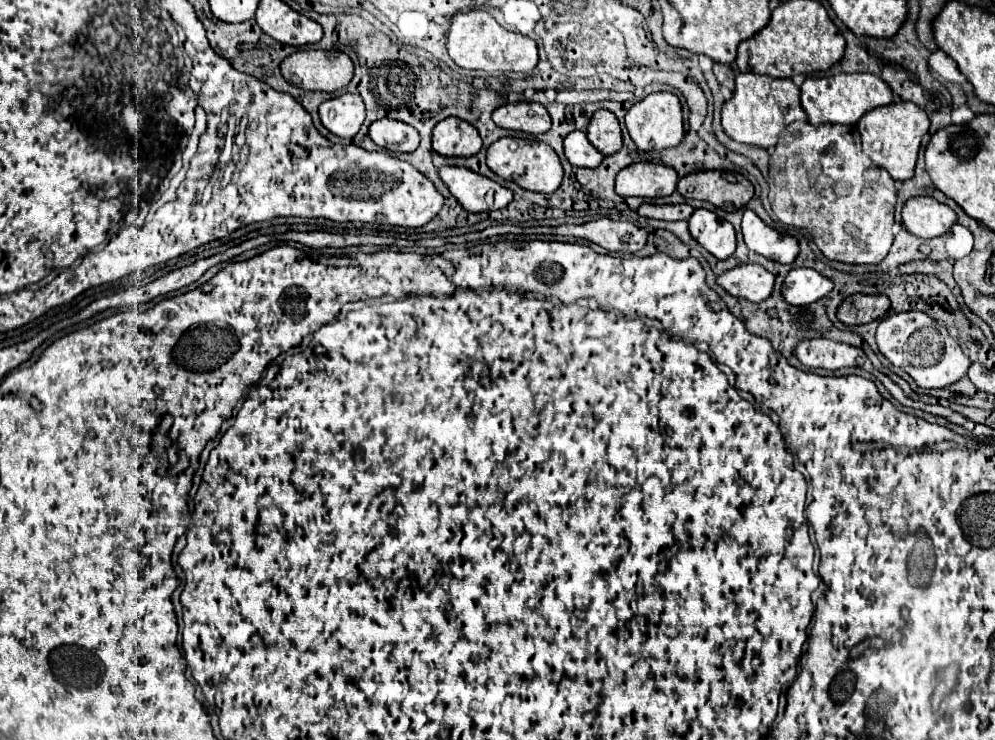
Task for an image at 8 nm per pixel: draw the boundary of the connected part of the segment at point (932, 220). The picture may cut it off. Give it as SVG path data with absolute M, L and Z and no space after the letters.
M914 197L904 203L902 225L912 235L924 239L940 237L948 233L954 223L956 223L956 213L948 205L938 203L932 197Z

